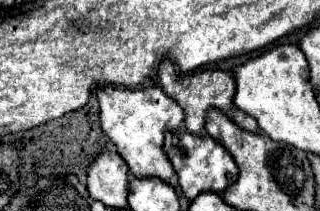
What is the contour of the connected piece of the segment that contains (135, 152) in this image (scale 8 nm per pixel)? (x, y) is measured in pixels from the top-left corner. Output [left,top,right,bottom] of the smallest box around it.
[98,86,184,182]

